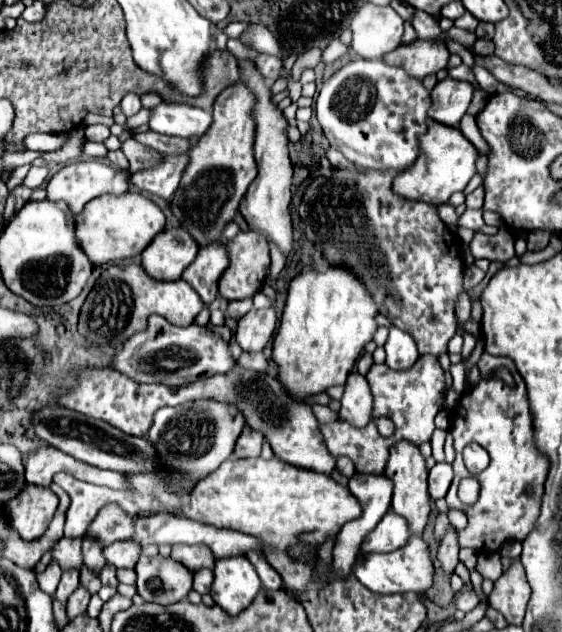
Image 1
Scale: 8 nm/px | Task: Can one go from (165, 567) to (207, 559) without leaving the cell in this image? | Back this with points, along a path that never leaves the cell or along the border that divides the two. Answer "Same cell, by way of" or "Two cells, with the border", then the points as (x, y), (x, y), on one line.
Two cells, with the border (171, 557), (174, 560), (176, 560), (176, 562), (180, 562), (180, 564), (186, 566), (186, 568), (188, 568), (188, 570), (191, 570), (193, 573)

